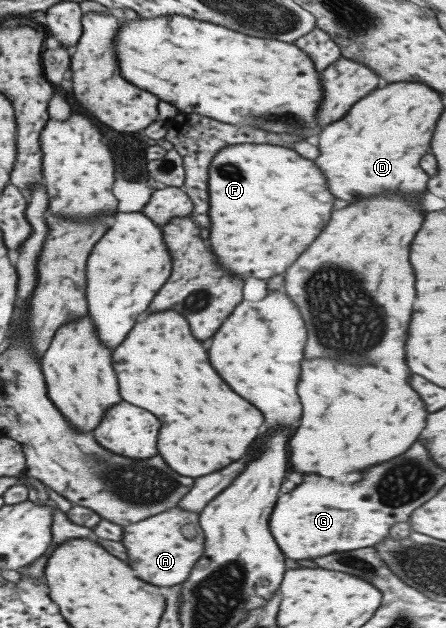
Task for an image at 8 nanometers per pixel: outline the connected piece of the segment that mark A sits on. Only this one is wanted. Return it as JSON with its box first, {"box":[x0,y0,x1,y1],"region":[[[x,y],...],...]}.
{"box":[121,507,203,589],"region":[[[179,507],[127,525],[123,529],[121,543],[127,549],[127,563],[133,573],[139,575],[141,581],[166,589],[185,582],[191,568],[203,553],[203,533],[197,523],[197,513],[183,511]]]}

